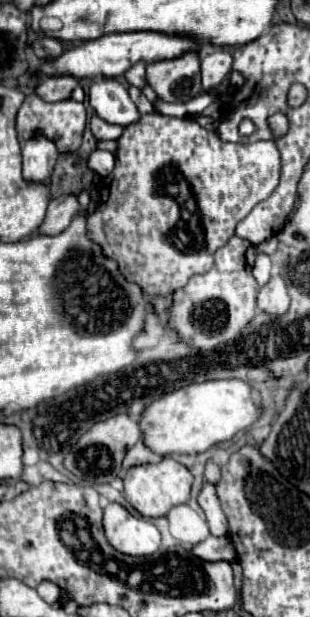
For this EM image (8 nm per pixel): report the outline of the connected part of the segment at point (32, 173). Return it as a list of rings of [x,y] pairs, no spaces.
[[[37,137],[25,141],[21,149],[23,149],[23,179],[29,183],[49,181],[59,157],[55,143],[45,137]]]

